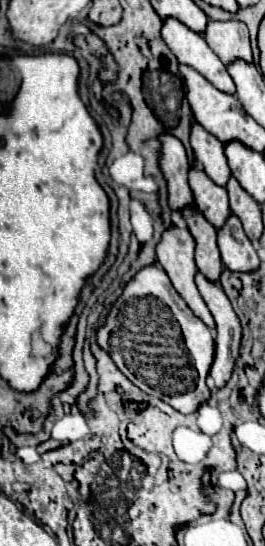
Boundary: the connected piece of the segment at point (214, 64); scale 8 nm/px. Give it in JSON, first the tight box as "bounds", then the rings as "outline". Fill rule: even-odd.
{"bounds":[162,20,236,94],"outline":[[[164,20],[162,38],[180,60],[180,64],[186,64],[200,72],[220,92],[236,94],[234,80],[230,78],[226,66],[220,62],[220,58],[212,52],[212,48],[200,34],[192,32],[178,20]]]}

